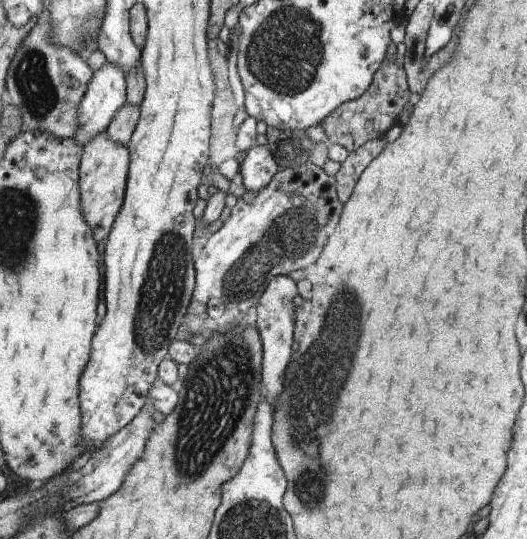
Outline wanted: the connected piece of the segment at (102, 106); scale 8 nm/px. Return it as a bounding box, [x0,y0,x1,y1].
[75,62,127,149]

